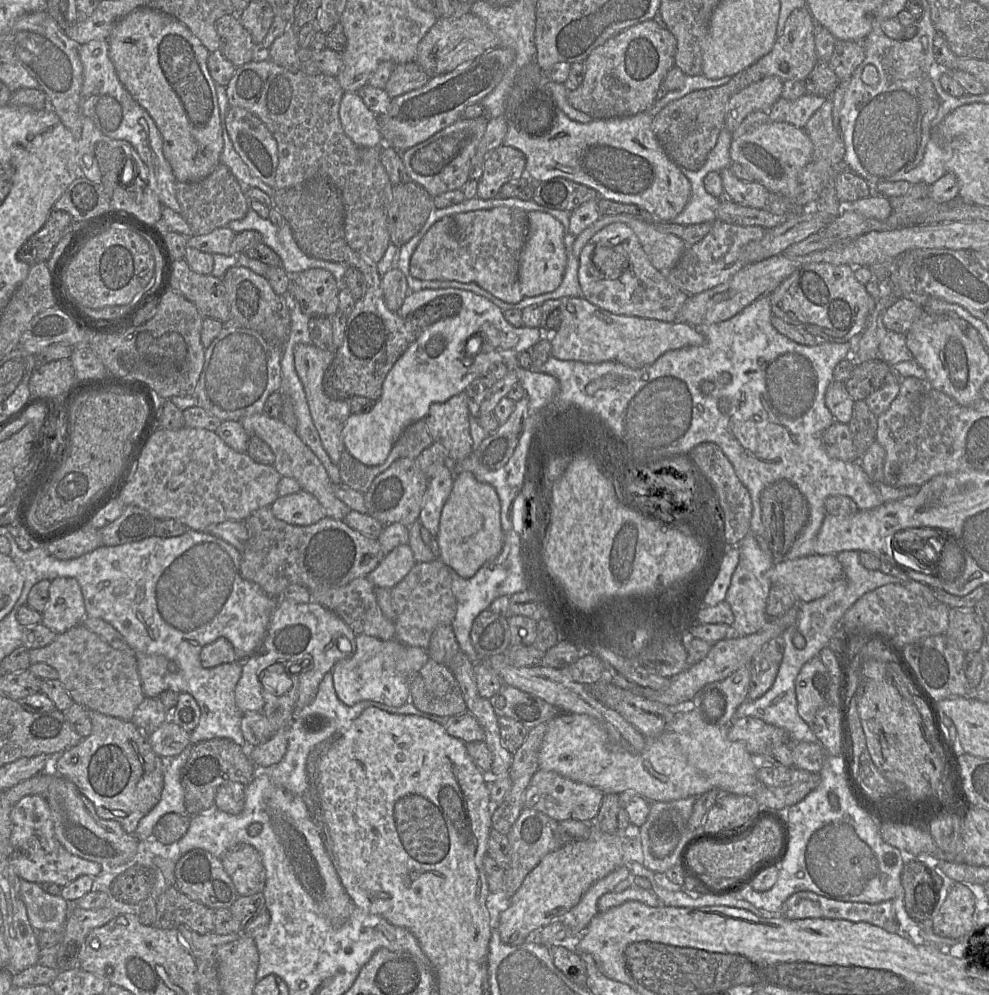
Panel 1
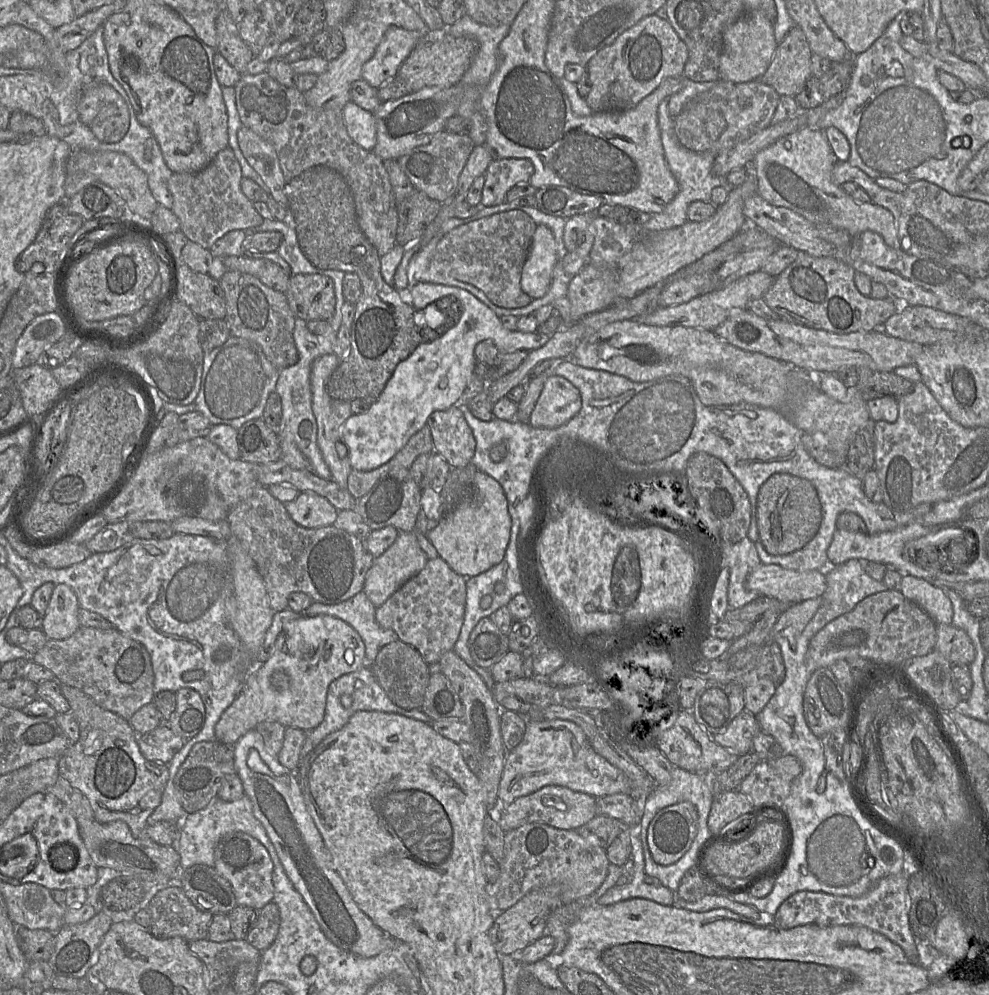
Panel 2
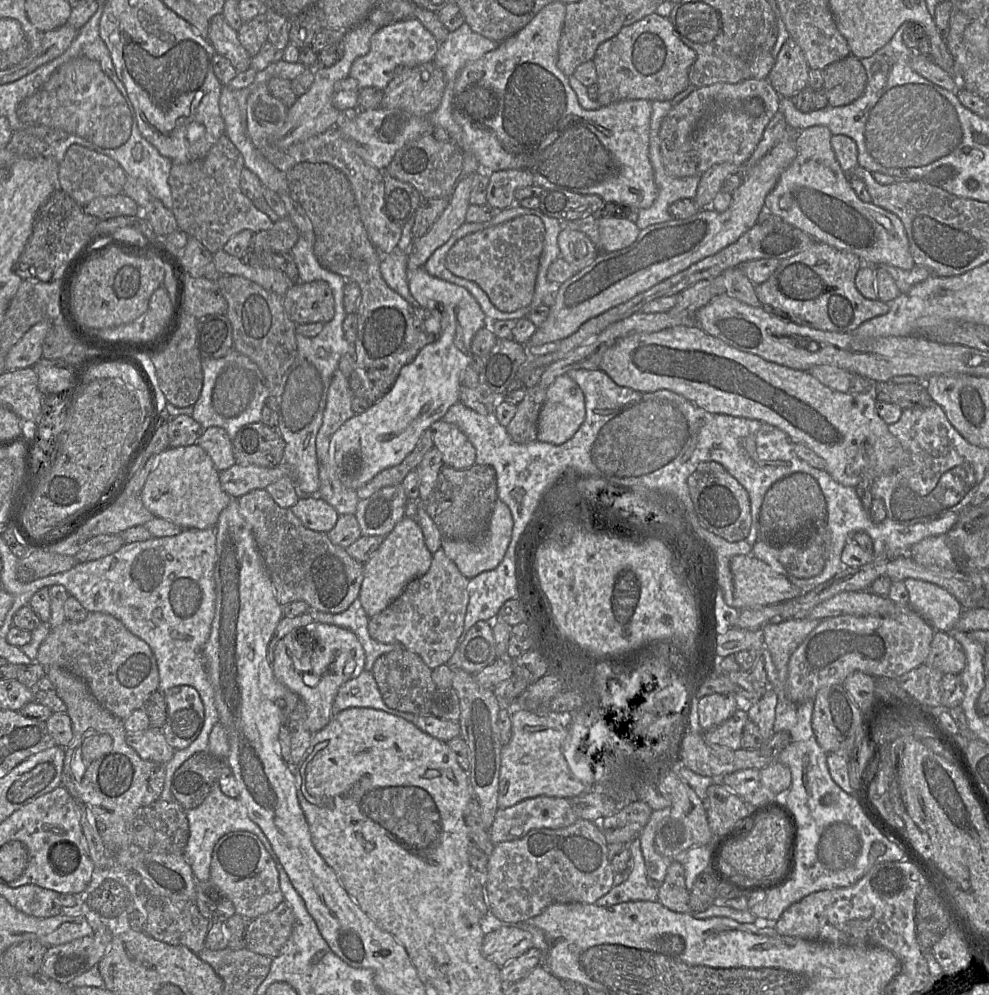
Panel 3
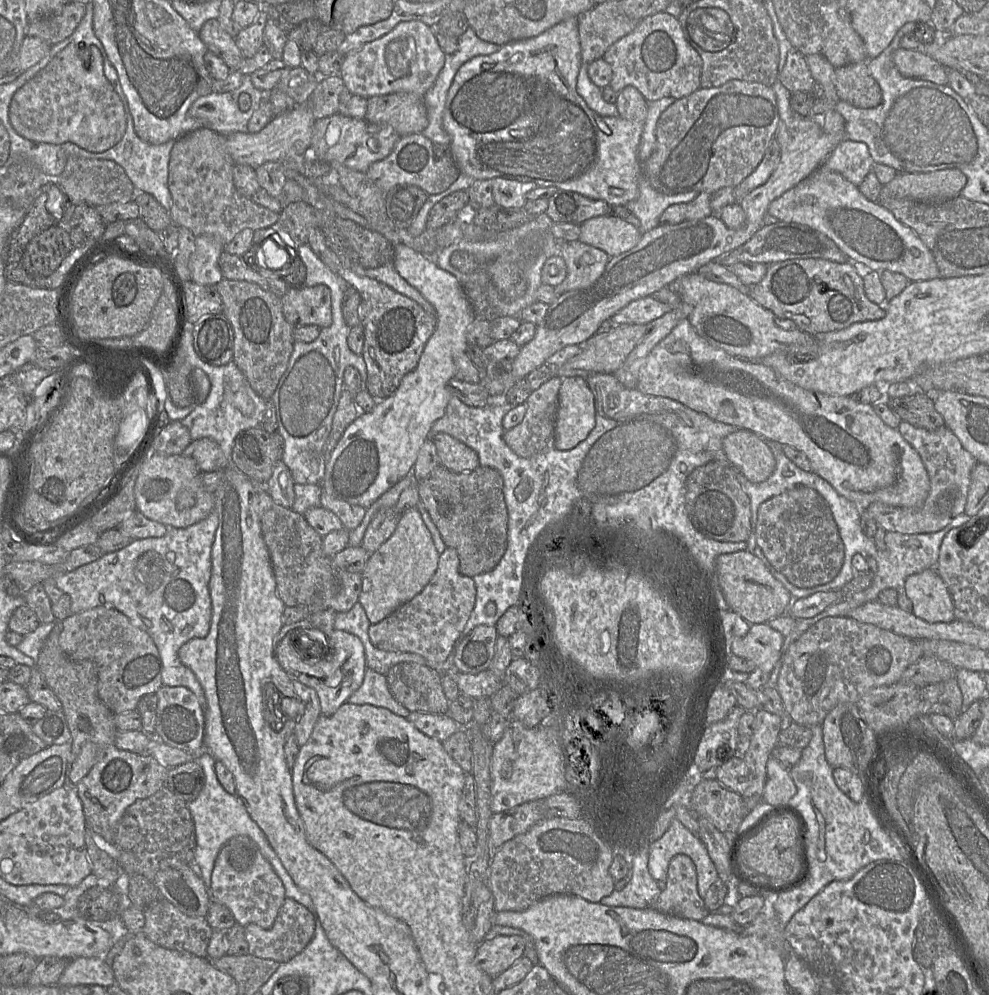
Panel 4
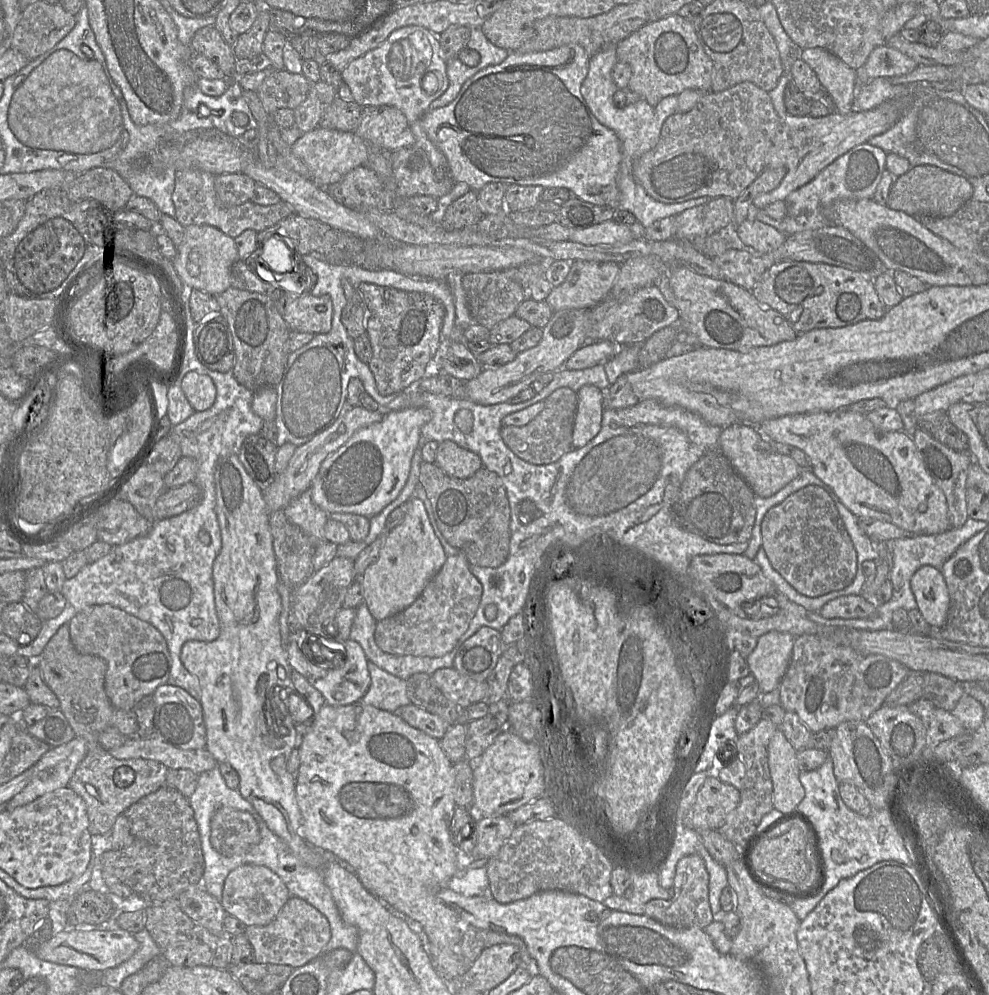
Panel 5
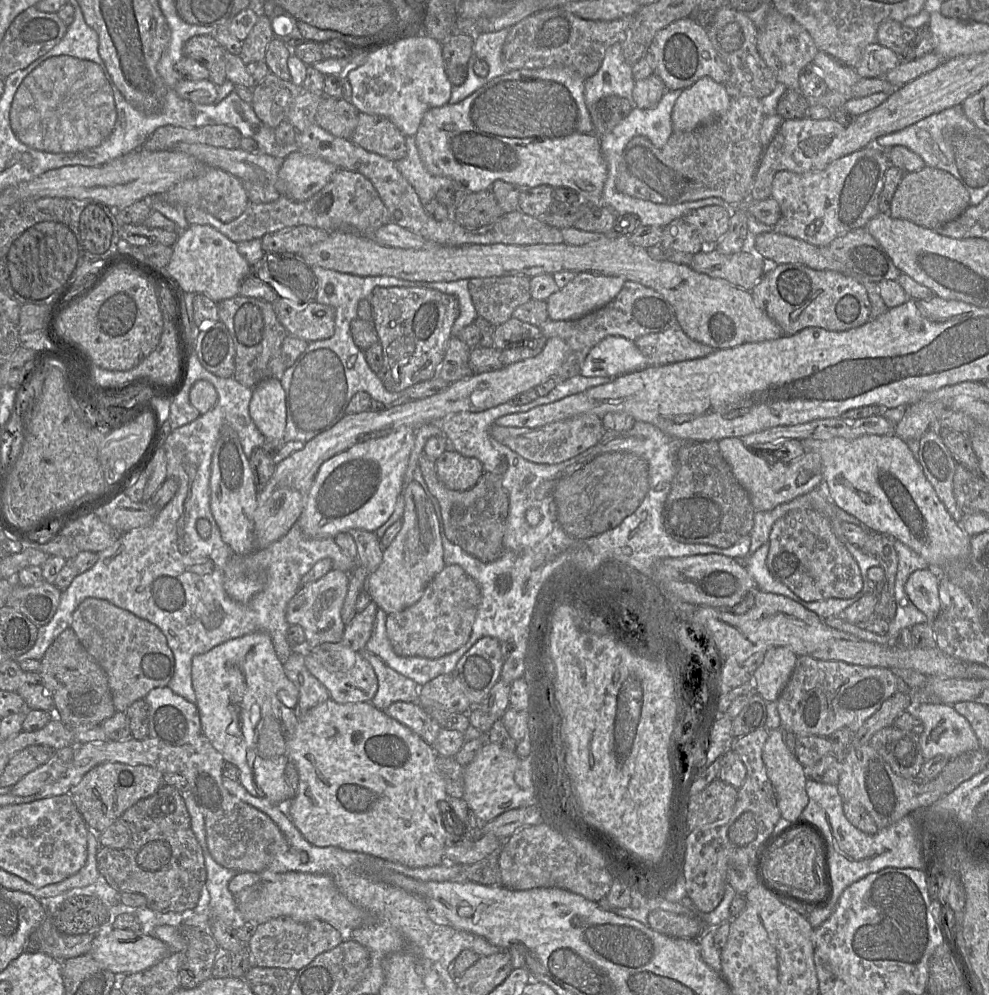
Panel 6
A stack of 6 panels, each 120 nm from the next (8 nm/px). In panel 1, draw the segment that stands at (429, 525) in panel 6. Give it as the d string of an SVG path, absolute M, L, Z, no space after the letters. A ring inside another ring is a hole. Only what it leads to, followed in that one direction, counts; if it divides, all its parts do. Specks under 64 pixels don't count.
M402 544L387 553L377 567L366 577L375 588L392 589L416 564L409 544Z

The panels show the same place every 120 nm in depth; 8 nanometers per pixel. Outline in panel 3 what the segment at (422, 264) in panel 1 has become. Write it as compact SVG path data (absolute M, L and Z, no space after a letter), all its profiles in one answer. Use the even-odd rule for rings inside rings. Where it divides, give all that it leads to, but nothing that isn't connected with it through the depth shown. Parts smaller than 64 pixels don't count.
M522 215L459 239L448 251L445 264L454 275L477 283L498 310L514 312L532 301L544 241L543 221L535 215Z

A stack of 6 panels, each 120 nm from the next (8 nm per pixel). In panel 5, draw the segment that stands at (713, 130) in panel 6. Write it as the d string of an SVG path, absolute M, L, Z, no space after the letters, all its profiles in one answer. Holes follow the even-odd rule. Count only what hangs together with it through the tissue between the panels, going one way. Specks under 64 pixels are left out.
M741 82L721 92L706 92L692 110L686 113L676 112L670 115L664 121L661 127L660 138L657 145L653 149L642 154L633 162L632 173L634 179L643 187L645 192L650 197L665 204L680 203L699 197L706 197L709 199L717 197L729 197L732 200L735 200L765 168L765 158L773 143L779 122L779 116L774 109L768 92L764 91L751 82Z

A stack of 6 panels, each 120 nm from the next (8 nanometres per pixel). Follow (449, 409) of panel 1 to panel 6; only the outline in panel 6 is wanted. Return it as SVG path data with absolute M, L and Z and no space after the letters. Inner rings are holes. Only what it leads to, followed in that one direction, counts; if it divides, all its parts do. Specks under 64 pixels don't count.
M450 446L435 463L439 480L455 491L472 488L484 473L483 465L477 458L464 456Z

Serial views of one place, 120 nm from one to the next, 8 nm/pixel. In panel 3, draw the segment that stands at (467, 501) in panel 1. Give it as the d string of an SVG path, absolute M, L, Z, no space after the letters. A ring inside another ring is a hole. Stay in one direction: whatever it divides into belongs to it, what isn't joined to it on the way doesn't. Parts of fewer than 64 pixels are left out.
M497 499L487 528L483 535L473 540L442 539L441 548L446 556L452 560L461 574L471 579L481 572L495 569L502 561L511 540L513 517L509 507Z

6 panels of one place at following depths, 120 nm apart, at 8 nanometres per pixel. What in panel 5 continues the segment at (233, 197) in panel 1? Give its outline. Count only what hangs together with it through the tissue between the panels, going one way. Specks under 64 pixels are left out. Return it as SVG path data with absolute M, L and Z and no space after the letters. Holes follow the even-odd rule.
M178 169L176 171L172 201L175 208L175 219L182 226L206 224L219 229L234 239L245 230L251 229L260 232L295 213L293 208L282 200L269 206L247 201L241 205L223 207L215 192L215 176L198 169Z

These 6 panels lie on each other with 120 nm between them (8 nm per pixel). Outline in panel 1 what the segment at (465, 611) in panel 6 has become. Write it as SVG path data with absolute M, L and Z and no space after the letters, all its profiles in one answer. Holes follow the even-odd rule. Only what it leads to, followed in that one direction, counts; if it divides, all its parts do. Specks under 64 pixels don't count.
M439 558L416 563L404 579L391 589L391 602L395 611L395 638L406 645L428 649L433 631L440 625L452 624L457 612L449 567Z

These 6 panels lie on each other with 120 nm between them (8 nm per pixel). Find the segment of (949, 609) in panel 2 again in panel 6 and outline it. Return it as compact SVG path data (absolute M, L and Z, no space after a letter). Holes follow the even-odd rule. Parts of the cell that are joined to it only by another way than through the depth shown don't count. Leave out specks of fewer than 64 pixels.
M931 568L914 571L907 579L904 589L914 605L932 623L940 610L940 576Z

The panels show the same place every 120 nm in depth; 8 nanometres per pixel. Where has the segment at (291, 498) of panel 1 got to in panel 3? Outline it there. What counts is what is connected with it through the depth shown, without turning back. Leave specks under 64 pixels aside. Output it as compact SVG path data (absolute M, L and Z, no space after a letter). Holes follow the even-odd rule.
M320 497L299 498L291 511L306 528L328 533L337 523L339 514Z

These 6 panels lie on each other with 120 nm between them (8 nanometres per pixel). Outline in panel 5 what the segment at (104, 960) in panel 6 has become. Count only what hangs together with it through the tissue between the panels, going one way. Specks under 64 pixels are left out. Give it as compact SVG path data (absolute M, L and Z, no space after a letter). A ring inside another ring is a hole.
M106 925L94 927L95 929L90 930L65 929L31 950L38 958L45 961L85 970L104 971L130 959L140 947L140 943L134 935L122 928L107 928Z

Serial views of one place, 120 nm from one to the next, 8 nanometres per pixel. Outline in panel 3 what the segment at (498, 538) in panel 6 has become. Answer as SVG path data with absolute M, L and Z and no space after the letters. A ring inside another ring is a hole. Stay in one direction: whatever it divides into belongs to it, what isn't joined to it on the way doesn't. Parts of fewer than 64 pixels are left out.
M474 464L469 468L457 470L444 465L423 506L443 539L473 540L485 532L497 499L497 475L492 466Z

